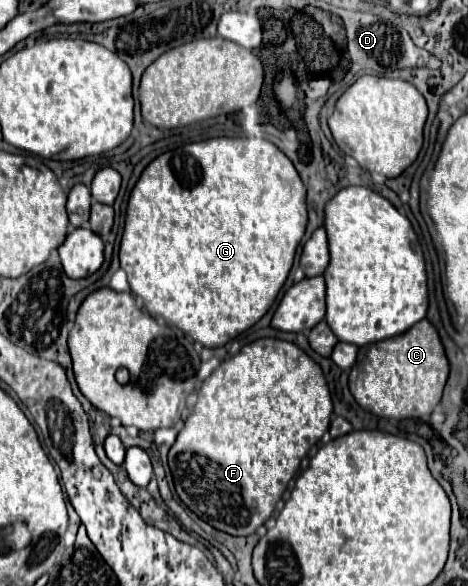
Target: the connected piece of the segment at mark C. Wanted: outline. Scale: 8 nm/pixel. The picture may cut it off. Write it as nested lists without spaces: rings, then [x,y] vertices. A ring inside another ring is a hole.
[[[421,320],[399,336],[359,348],[357,362],[349,372],[349,390],[357,404],[375,416],[421,418],[429,416],[439,404],[447,374],[449,362],[439,334],[429,320]]]

